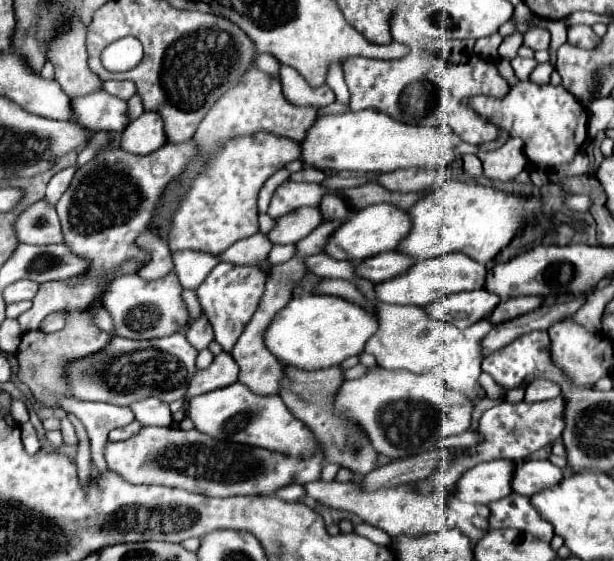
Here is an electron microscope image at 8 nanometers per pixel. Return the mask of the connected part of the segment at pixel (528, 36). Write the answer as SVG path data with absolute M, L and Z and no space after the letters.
M537 27L537 29L531 29L531 31L525 33L525 43L523 45L531 47L531 49L549 49L549 41L551 41L549 31Z

